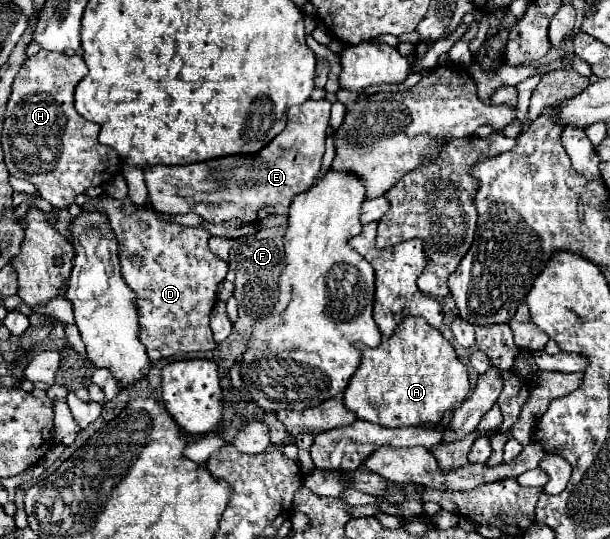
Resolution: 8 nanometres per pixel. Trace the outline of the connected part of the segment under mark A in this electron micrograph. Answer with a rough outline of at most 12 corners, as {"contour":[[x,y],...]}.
{"contour":[[405,316],[345,390],[359,420],[441,422],[469,394],[467,366]]}

